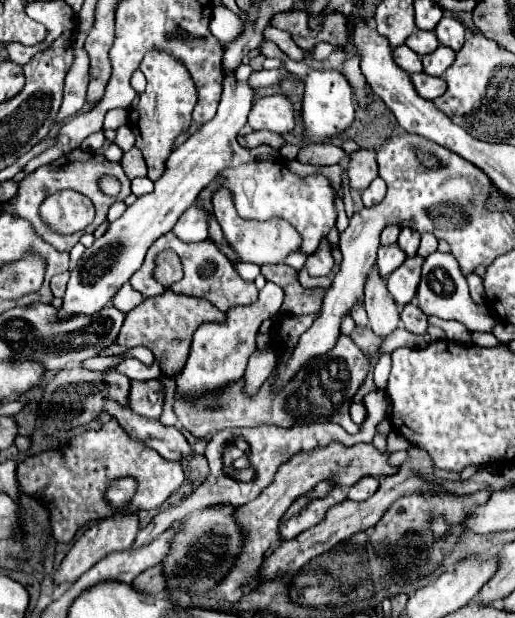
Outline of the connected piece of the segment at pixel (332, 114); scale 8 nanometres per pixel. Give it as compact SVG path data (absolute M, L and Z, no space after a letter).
M265 40L259 47L266 58L283 60L285 68L299 76L305 82L305 98L303 98L303 124L305 124L305 138L315 144L323 144L335 135L343 132L353 123L355 108L353 108L353 88L349 86L347 78L339 70L313 70L307 66L305 60L291 60L279 47L270 40Z

